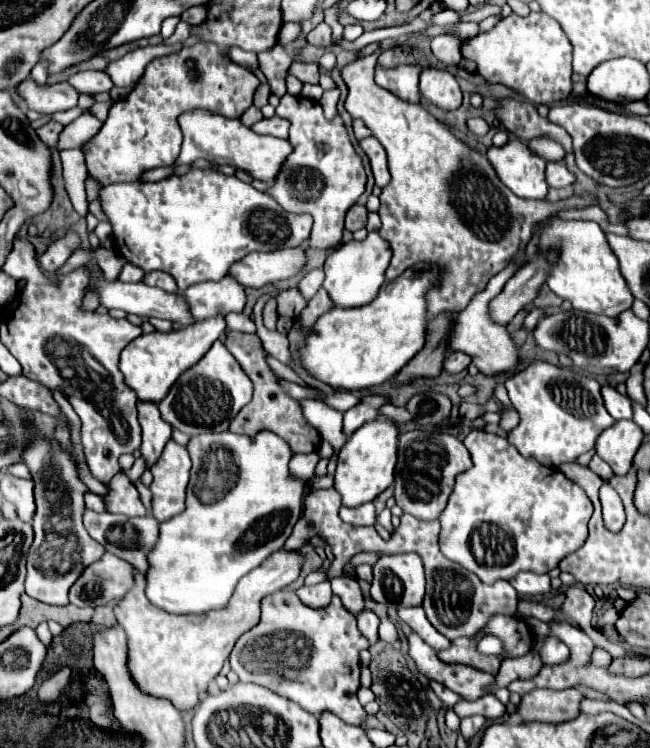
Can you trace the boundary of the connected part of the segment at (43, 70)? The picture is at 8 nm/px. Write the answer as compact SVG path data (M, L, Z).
M40 61L31 71L31 78L37 84L44 85L48 77L48 62Z

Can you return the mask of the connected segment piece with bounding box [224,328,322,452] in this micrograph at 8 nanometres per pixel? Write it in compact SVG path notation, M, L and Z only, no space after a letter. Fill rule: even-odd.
M228 328L224 344L232 352L232 356L240 362L240 366L250 376L250 380L254 382L254 398L252 398L250 404L246 404L238 412L238 416L230 424L230 430L236 432L236 434L246 434L246 436L254 436L260 430L274 430L274 434L284 438L294 452L314 452L314 450L318 450L318 446L322 442L318 430L306 422L300 402L294 400L292 396L288 396L288 392L280 386L280 378L272 372L272 368L266 362L268 354L262 348L260 338L256 334L244 334L244 332L236 332L236 330Z

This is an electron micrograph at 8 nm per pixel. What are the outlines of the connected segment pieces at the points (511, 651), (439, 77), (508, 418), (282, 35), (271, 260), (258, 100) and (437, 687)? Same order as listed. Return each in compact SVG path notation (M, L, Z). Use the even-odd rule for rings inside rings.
M496 614L488 622L488 626L482 628L482 630L496 636L496 638L500 638L504 642L504 650L506 650L504 656L506 658L524 656L530 650L532 632L530 632L530 628L526 626L526 622L522 618Z
M426 68L420 74L420 94L442 110L456 110L462 104L462 92L456 78L446 70Z
M501 405L501 414L499 426L505 431L512 430L518 425L520 421L519 414L513 408Z
M284 22L279 32L279 44L285 46L294 42L296 38L300 38L302 28L298 22Z
M304 242L302 246L282 248L274 252L254 252L242 258L242 262L236 262L228 274L242 286L262 288L266 284L288 280L300 274L306 266L306 250L308 244Z
M260 84L260 86L256 89L253 98L253 104L261 109L263 106L268 104L268 98L271 94L271 90L268 84Z
M430 680L430 686L432 686L432 690L436 692L436 696L438 696L438 698L448 706L448 708L454 708L454 704L456 704L456 702L464 700L460 694L452 694L452 690L448 690L446 686L442 686L440 682Z

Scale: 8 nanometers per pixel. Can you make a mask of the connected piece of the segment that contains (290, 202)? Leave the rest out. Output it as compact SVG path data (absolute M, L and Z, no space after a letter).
M284 94L276 108L276 114L290 120L292 124L288 136L292 152L288 154L282 170L278 172L278 178L274 178L266 194L276 198L276 202L286 212L312 216L314 226L308 238L310 248L334 248L342 240L346 210L356 204L366 186L366 172L362 160L358 158L348 140L342 118L336 116L334 120L326 120L318 102Z

